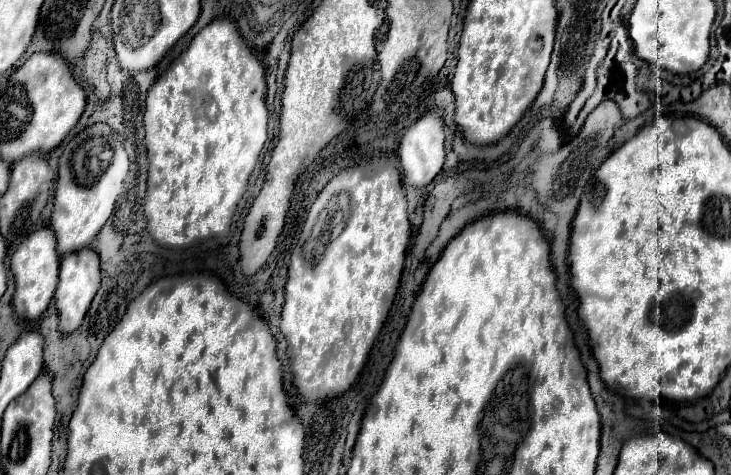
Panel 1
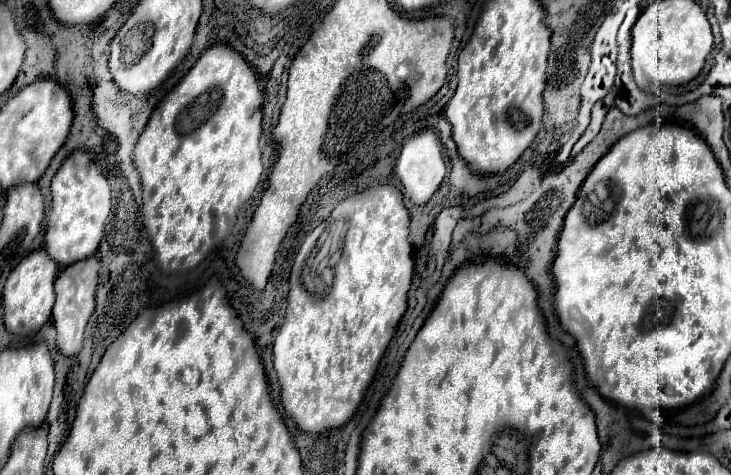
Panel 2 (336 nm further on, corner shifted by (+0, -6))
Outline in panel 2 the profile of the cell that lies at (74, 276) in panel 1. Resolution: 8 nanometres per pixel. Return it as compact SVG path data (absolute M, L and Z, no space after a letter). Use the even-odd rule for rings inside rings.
M94 255L90 259L78 261L74 265L68 265L56 279L54 291L56 291L56 303L52 309L52 321L56 327L56 341L58 349L62 355L76 355L82 349L82 339L84 339L84 329L86 323L94 311L94 297L96 297L96 287L98 287L98 271L100 271L100 257Z

